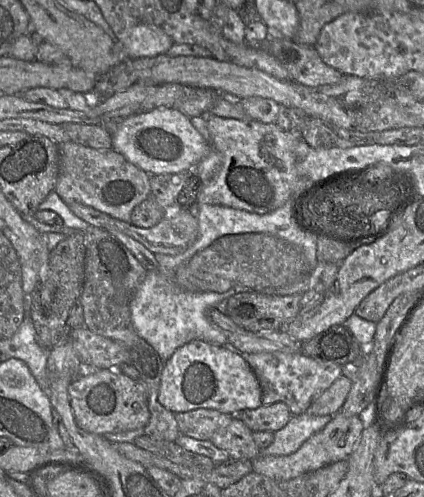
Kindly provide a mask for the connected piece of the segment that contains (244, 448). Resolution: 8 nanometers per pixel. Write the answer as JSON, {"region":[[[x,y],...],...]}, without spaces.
{"region":[[[237,417],[217,429],[209,440],[217,448],[225,450],[231,460],[253,460],[259,455],[253,431]]]}

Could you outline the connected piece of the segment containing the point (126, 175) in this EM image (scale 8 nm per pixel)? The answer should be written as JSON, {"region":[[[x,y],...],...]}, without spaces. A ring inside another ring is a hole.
{"region":[[[68,141],[59,146],[59,173],[54,191],[67,204],[80,203],[130,223],[132,210],[151,196],[150,176],[114,150],[97,150]]]}

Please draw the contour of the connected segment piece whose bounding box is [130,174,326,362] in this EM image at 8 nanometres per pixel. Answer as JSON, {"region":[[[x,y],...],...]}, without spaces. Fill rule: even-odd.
{"region":[[[298,177],[291,198],[278,209],[267,214],[250,213],[221,205],[203,204],[188,208],[195,213],[199,231],[196,241],[183,253],[175,256],[155,254],[158,266],[148,271],[137,289],[131,304],[131,320],[138,335],[166,362],[182,345],[201,340],[227,347],[225,335],[207,320],[207,312],[238,293],[258,293],[270,296],[304,294],[316,287],[326,263],[317,257],[318,237],[303,231],[291,216],[292,206],[301,191],[312,185],[305,177]]]}

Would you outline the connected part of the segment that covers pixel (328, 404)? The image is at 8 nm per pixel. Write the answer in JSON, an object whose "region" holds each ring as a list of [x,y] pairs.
{"region":[[[343,373],[311,404],[306,413],[315,416],[335,415],[344,404],[351,386],[351,374]]]}

